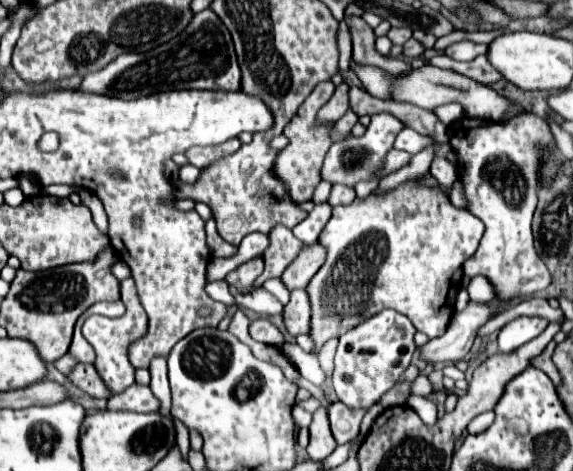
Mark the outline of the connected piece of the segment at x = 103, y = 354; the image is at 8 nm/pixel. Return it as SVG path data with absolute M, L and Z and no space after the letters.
M132 278L122 280L120 282L120 290L122 290L122 302L126 306L126 314L120 318L106 318L106 316L90 316L84 326L82 326L82 334L84 338L92 344L92 348L96 350L96 362L94 368L100 374L102 382L106 384L106 388L112 394L120 394L122 390L126 390L128 386L134 384L134 366L128 360L128 348L130 344L137 339L142 338L148 328L148 316L138 300L136 294L136 284Z

